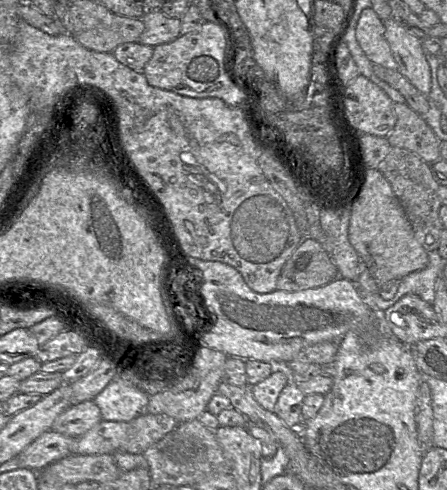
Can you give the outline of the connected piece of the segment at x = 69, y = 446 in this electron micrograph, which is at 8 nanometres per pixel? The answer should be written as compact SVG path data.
M52 430L45 432L18 455L21 468L41 472L52 463L74 454L77 438Z

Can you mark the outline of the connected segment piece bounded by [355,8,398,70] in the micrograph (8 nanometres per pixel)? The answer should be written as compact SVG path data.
M372 8L361 12L355 36L363 52L373 64L398 70L398 64L385 37L384 21Z

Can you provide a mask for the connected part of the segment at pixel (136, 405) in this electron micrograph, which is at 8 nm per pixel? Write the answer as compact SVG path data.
M116 377L93 399L99 407L102 420L115 422L130 422L138 415L146 412L146 406L149 402L149 396L134 388L132 385L126 385L124 381Z

